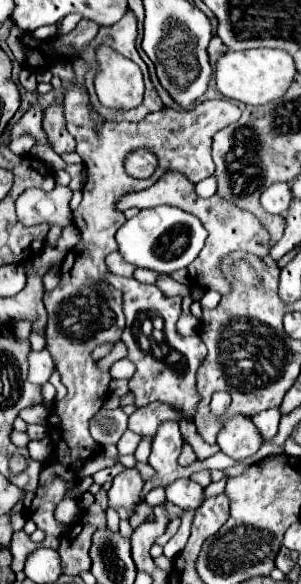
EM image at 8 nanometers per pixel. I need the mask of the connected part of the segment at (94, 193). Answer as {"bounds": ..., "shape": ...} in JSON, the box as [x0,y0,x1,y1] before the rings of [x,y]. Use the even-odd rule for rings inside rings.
{"bounds":[29,85,241,547],"shape":[[[71,85],[65,91],[65,123],[67,123],[67,131],[77,139],[77,153],[85,159],[85,167],[87,167],[87,183],[83,187],[83,201],[79,205],[77,211],[73,211],[73,223],[79,229],[81,241],[79,245],[75,245],[75,249],[71,249],[61,265],[61,281],[59,287],[51,289],[45,293],[43,303],[45,309],[49,313],[49,323],[47,323],[47,349],[51,353],[51,357],[55,359],[57,371],[61,373],[61,383],[67,387],[67,395],[61,401],[53,403],[51,409],[51,417],[47,419],[47,433],[53,441],[53,455],[41,475],[39,475],[39,489],[31,501],[31,509],[29,509],[29,519],[35,521],[35,525],[39,529],[45,531],[45,539],[41,541],[41,547],[59,547],[61,537],[67,533],[67,525],[55,519],[55,507],[61,503],[61,499],[65,497],[65,493],[69,493],[71,489],[75,489],[79,485],[79,471],[83,469],[85,459],[91,459],[93,455],[99,453],[101,445],[97,441],[93,441],[93,437],[89,435],[89,419],[103,407],[105,399],[109,397],[109,381],[111,375],[107,371],[101,371],[97,367],[97,361],[91,357],[95,345],[101,343],[113,343],[119,341],[123,329],[125,329],[125,317],[123,317],[123,309],[121,309],[121,293],[119,289],[111,289],[111,285],[107,285],[107,281],[103,281],[105,273],[109,273],[107,265],[105,265],[105,257],[113,251],[117,251],[117,241],[115,241],[115,233],[117,229],[127,221],[123,213],[119,213],[119,209],[115,209],[119,197],[131,193],[131,191],[141,191],[151,187],[163,173],[167,171],[181,171],[185,177],[189,177],[189,181],[199,183],[201,179],[209,177],[215,173],[215,163],[211,159],[211,137],[235,123],[241,117],[241,109],[227,101],[227,99],[213,99],[213,101],[203,101],[193,109],[187,111],[175,111],[175,109],[167,109],[163,107],[161,111],[149,113],[143,121],[139,123],[103,123],[99,127],[99,131],[95,129],[91,117],[89,117],[89,95],[83,89],[79,89],[77,85]],[[135,149],[151,149],[157,157],[157,169],[149,179],[135,179],[131,175],[127,175],[125,171],[125,157],[127,153],[133,153]]]}

